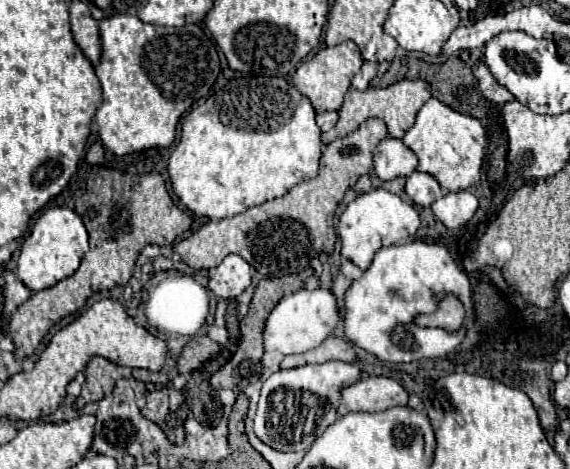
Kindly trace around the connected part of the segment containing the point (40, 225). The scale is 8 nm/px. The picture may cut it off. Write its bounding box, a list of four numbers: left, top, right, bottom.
[16,208,88,292]

